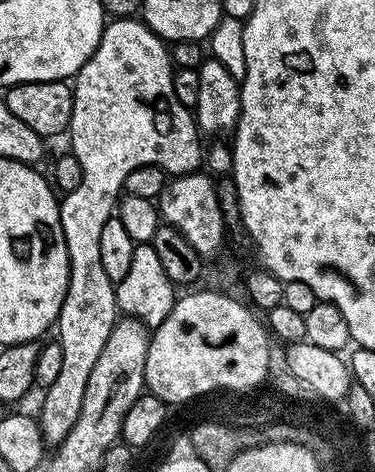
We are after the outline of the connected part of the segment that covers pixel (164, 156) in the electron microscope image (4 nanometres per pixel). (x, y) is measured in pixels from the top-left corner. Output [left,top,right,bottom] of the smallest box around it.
[38,17,202,445]

